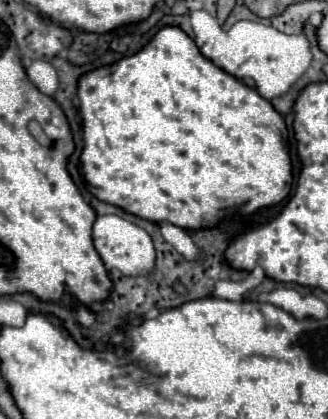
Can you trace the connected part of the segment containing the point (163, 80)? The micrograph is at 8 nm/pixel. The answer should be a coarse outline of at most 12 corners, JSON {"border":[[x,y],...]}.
{"border":[[180,27],[86,73],[104,203],[198,231],[290,195],[286,121]]}

